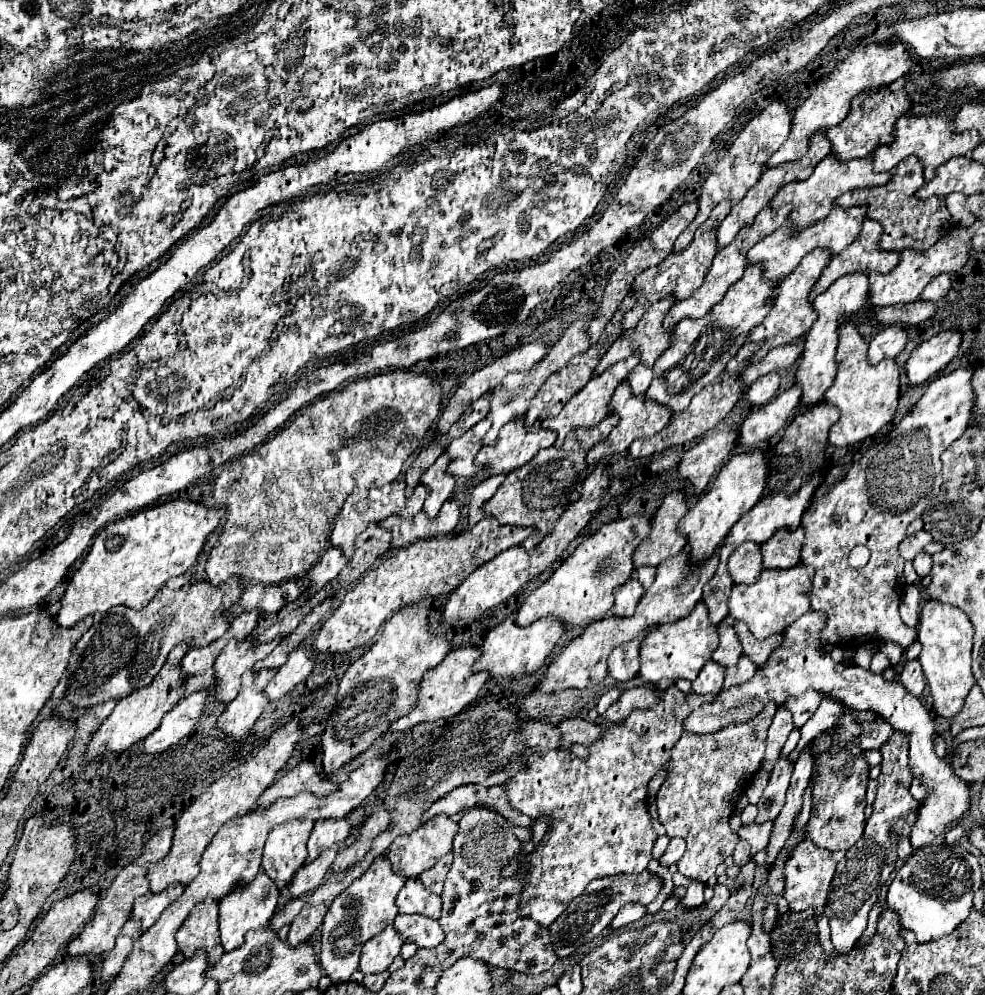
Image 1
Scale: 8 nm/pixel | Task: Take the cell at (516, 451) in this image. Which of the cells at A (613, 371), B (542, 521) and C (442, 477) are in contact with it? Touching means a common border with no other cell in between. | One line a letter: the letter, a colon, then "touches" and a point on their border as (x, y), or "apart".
A: touches (546, 428)
B: touches (532, 458)
C: apart

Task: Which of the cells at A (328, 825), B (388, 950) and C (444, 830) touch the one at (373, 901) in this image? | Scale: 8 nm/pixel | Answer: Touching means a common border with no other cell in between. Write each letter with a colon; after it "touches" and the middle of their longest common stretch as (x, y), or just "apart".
A: apart
B: touches (367, 941)
C: touches (392, 868)

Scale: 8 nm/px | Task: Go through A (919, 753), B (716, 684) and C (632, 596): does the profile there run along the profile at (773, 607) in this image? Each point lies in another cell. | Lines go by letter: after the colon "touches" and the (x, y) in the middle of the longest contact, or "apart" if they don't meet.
A: touches (796, 620)
B: apart
C: apart

